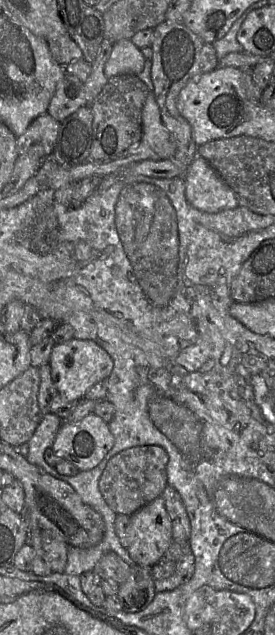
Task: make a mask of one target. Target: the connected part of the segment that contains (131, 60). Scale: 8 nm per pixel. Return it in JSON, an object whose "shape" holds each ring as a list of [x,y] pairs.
{"shape":[[[122,39],[113,44],[104,72],[108,79],[123,75],[138,75],[144,68],[146,58],[141,49],[130,39]]]}

